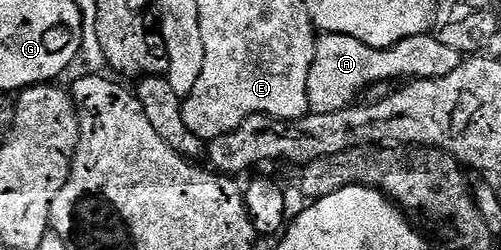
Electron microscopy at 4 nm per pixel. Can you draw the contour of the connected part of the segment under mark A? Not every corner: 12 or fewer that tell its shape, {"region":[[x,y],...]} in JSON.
{"region":[[322,33],[310,113],[390,81],[452,75],[464,55],[425,33],[387,49]]}

